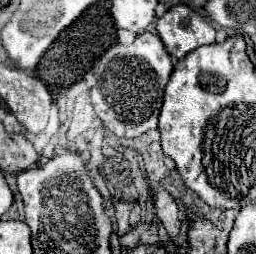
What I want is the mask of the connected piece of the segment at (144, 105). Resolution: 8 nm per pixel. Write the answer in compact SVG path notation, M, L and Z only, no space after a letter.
M143 32L129 46L113 44L107 50L107 58L101 58L93 70L97 74L97 86L91 88L91 104L105 128L121 138L137 138L157 128L163 88L173 70L173 58L157 34Z

